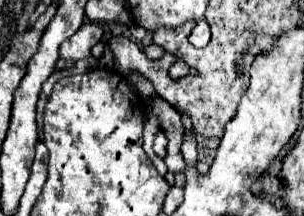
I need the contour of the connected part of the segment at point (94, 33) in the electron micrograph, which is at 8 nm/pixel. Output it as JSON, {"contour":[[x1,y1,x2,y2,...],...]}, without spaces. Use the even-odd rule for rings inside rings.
{"contour":[[85,22,67,42,61,44,61,58,83,60,91,56,91,48,103,40,103,28,95,22]]}

